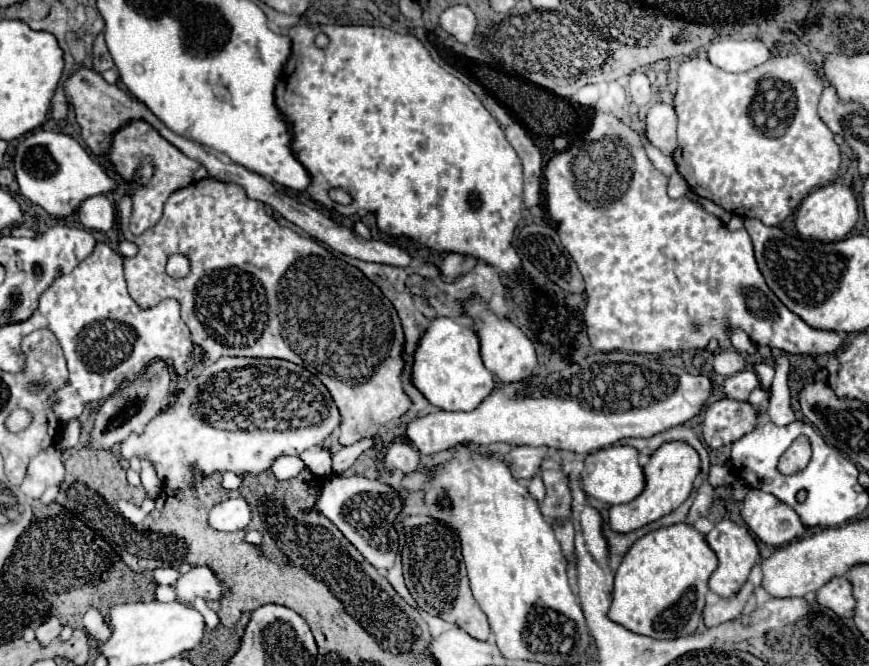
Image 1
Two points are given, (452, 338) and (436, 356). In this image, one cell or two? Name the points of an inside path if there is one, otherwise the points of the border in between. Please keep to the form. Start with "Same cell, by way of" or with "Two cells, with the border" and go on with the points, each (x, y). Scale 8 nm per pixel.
Same cell, by way of (445, 347)

